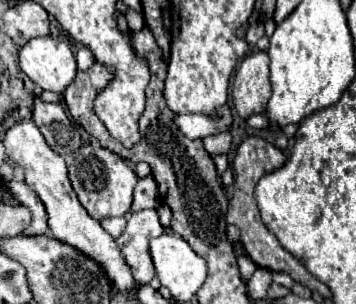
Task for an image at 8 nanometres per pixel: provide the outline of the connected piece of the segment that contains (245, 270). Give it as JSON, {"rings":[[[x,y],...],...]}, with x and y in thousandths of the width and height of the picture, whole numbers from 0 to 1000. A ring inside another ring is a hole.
{"rings":[[[669,842],[669,875],[674,875],[674,901],[685,921],[702,921],[702,908],[719,888],[719,868],[697,849],[697,842]]]}

